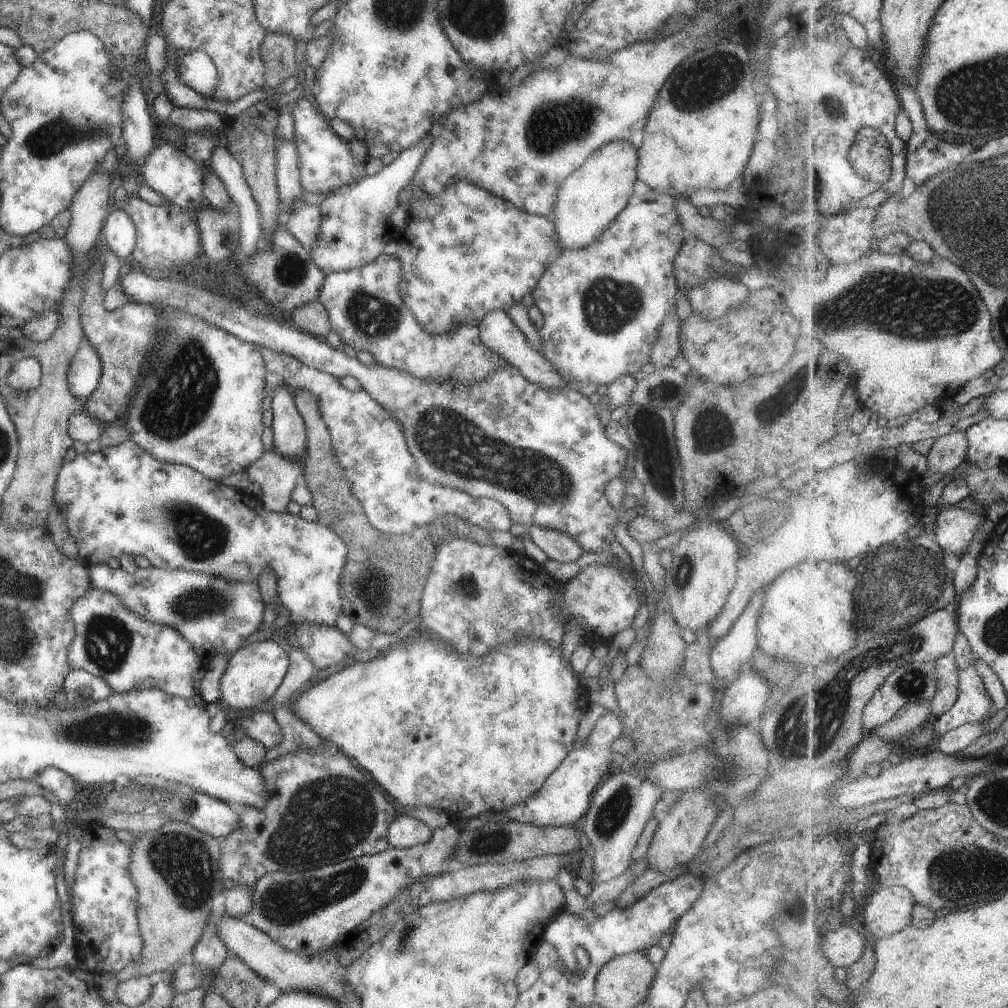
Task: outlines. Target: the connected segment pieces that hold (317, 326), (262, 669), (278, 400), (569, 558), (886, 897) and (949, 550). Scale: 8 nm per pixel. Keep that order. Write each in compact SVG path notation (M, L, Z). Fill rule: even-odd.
M317 301L298 306L286 319L293 328L310 334L311 337L324 339L331 330L327 311Z
M267 637L252 638L251 642L230 654L219 679L218 700L224 709L252 711L265 707L266 700L280 685L288 667L288 658L283 644L277 644Z
M278 385L270 398L272 422L266 442L280 457L299 459L304 451L306 454L306 430L293 396L284 385Z
M527 525L526 532L532 543L543 552L547 559L560 563L573 563L582 553L582 548L573 537L553 529Z
M881 888L865 898L859 917L878 940L896 935L911 925L916 903L908 888Z
M949 507L936 517L936 542L947 554L949 562L967 554L971 542L983 524L984 519L977 513L961 508Z

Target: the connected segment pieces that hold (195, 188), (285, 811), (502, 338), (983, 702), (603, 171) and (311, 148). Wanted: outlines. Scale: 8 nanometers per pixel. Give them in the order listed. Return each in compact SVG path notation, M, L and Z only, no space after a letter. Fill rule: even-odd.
M157 144L147 155L140 171L144 184L151 190L157 192L167 199L171 204L184 209L193 211L201 206L199 203L202 197L202 176L205 164L199 164L185 156L183 150L173 148L169 144Z
M320 738L320 748L317 751L298 747L293 753L264 762L258 773L268 794L262 807L253 809L225 802L238 816L238 827L224 837L225 846L220 850L218 858L225 889L234 885L251 889L252 884L267 873L302 873L323 865L363 855L374 855L389 847L386 830L397 813L385 800L385 796L377 790L377 785L375 786L367 776L363 776L355 765L353 766L353 762L329 741Z
M497 309L491 310L483 315L477 326L480 343L506 358L509 364L513 365L530 383L535 383L548 391L558 391L565 386L570 387L557 374L554 366L525 342L523 334L513 325L506 312Z
M973 656L970 665L960 670L959 698L949 712L938 718L937 730L941 735L967 723L981 723L990 718L992 698L977 670L978 658Z
M613 139L613 140L610 140L609 142L606 142L604 145L599 146L598 149L595 149L593 152L591 152L591 154L589 154L586 160L583 161L583 164L581 166L578 166L569 176L565 177L565 180L563 180L563 182L559 185L559 190L557 189L556 197L555 197L555 200L554 200L554 203L551 209L551 214L549 214L549 216L546 216L553 223L553 226L556 232L556 239L558 240L558 250L555 251L556 254L561 249L569 250L569 249L574 249L575 247L582 247L582 246L589 244L612 221L612 218L615 218L615 215L619 214L619 212L623 210L623 207L627 205L629 201L631 201L631 198L632 198L632 186L634 185L634 182L636 181L637 165L638 165L638 148L633 147L631 143L624 141L623 139Z
M302 97L291 104L292 131L296 154L299 155L298 175L305 192L327 192L341 185L351 185L364 175L363 163L356 162L349 154L349 142L338 137L328 125L326 118Z

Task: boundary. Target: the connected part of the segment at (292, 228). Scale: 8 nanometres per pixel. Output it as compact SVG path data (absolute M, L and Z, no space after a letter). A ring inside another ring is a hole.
M295 203L293 212L287 217L286 226L288 230L309 250L318 235L320 229L319 206L308 203Z

